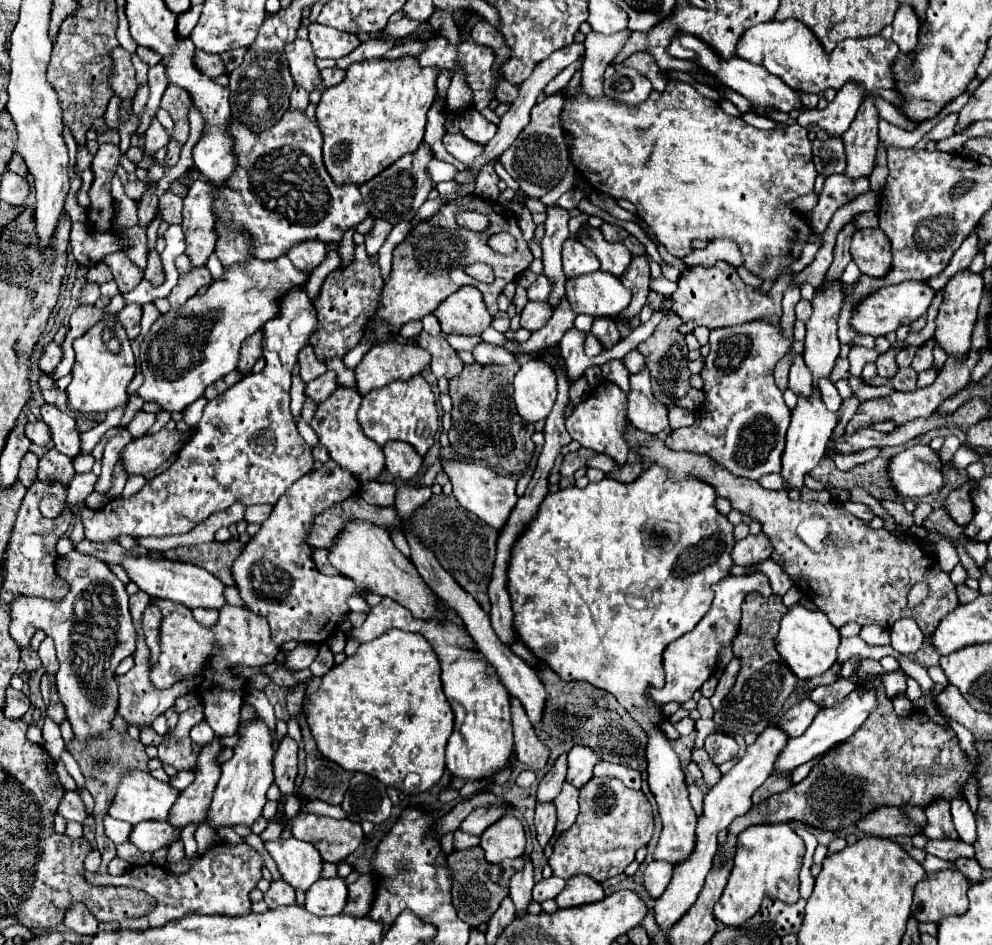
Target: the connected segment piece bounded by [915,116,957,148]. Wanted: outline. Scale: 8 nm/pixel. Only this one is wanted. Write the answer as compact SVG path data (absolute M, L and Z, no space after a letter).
M947 116L947 118L945 118L943 122L939 122L915 148L925 148L925 142L929 142L929 140L943 140L943 138L953 136L955 124L957 124L957 118L955 118L955 116Z

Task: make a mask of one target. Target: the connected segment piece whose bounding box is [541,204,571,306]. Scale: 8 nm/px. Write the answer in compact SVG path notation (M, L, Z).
M559 204L547 208L547 222L545 222L545 238L541 242L543 248L543 274L553 280L553 292L549 294L549 302L557 306L559 298L563 296L565 288L565 274L561 268L561 246L569 238L569 212Z

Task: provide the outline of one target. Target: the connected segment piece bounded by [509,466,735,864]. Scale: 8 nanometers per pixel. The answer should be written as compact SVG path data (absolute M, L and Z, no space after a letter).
M661 466L645 470L629 484L605 476L601 482L589 482L583 490L577 486L563 488L545 496L537 518L527 526L527 534L521 534L517 546L513 546L509 562L509 594L515 612L513 626L517 638L563 680L585 680L615 694L619 704L647 732L649 788L655 794L663 820L663 832L653 858L671 864L683 862L683 858L691 854L691 846L695 846L697 814L689 802L679 758L665 734L657 728L665 716L657 704L647 700L645 688L661 688L665 684L661 666L663 650L669 642L699 624L711 606L711 586L721 578L727 578L735 564L731 558L735 526L717 510L715 500L717 494L711 484L695 476L671 480Z

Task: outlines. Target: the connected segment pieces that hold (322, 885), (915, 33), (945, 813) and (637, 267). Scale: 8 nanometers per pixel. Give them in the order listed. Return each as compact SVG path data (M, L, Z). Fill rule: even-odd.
M321 878L307 890L305 908L311 914L319 916L333 916L341 914L343 906L347 904L347 884L345 878Z
M899 6L893 20L893 42L899 46L901 54L913 54L919 40L919 18L911 12L911 6Z
M939 798L939 802L931 802L931 806L927 806L925 814L927 814L925 836L929 836L931 840L959 838L953 822L951 822L951 806L945 798Z
M633 256L631 266L629 266L627 272L621 276L623 286L627 286L627 288L633 292L633 302L627 306L627 310L625 310L623 314L619 314L619 318L633 318L635 314L641 312L643 304L647 302L649 280L651 280L649 260L647 260L645 256Z

